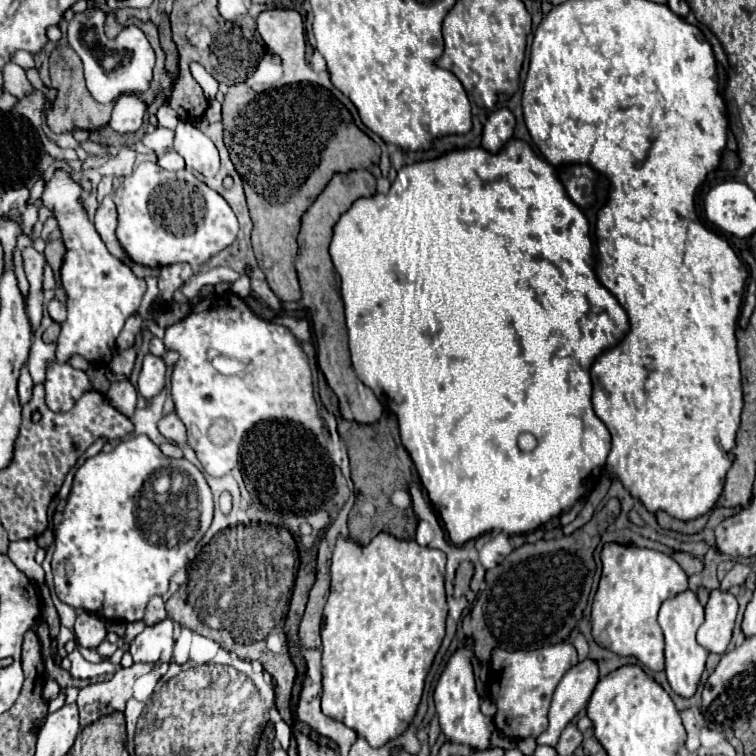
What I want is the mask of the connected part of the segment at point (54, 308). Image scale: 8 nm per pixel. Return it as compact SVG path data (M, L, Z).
M52 298L48 302L48 312L50 312L50 318L54 322L64 322L66 320L66 306L58 298Z

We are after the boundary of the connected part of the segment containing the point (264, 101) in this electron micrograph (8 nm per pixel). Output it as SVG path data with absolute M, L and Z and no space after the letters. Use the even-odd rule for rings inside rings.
M234 84L228 88L222 102L222 122L224 122L224 144L230 152L230 158L244 180L244 192L248 198L250 216L254 222L252 246L262 264L262 258L270 256L274 266L266 270L270 290L282 302L298 302L300 286L296 278L296 236L300 230L300 218L308 206L318 198L324 186L330 182L334 172L348 172L358 168L372 168L380 160L378 144L366 136L356 124L352 114L338 102L338 98L316 84L290 84L268 92L254 92L248 84Z

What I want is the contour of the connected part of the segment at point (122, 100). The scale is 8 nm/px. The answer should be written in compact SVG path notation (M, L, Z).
M122 94L114 102L110 126L116 132L120 132L120 134L136 132L142 126L142 118L144 118L146 108L148 108L148 104L140 96L136 96L136 94Z

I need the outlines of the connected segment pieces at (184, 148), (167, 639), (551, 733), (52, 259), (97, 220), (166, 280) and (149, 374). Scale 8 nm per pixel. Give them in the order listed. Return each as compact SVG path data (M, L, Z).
M180 122L176 126L174 150L186 160L186 166L210 178L220 170L220 156L214 142L204 136L190 122Z
M164 618L154 626L146 626L130 644L134 662L170 662L174 648L172 620Z
M592 658L578 662L576 666L572 666L564 674L560 684L556 686L552 706L550 706L550 712L548 712L550 726L548 726L546 732L542 732L538 736L538 744L554 746L558 742L562 730L586 706L586 702L592 694L592 688L598 682L598 676L600 676L598 660L592 660Z
M50 240L50 242L46 244L46 252L44 252L44 256L46 256L48 264L50 264L52 270L54 270L56 280L60 280L60 264L62 264L62 256L64 256L64 252L66 252L66 248L64 248L62 240Z
M104 198L100 202L100 208L96 210L96 216L94 216L94 224L96 224L96 230L100 234L100 238L104 240L106 248L110 250L110 254L118 260L128 260L124 248L120 246L118 238L116 238L116 226L118 226L118 212L116 212L116 206L112 202L112 198Z
M186 262L164 266L164 268L160 270L160 276L158 276L160 298L172 302L174 292L176 292L192 274L194 274L194 268L192 268L190 264L186 264Z
M148 354L144 358L144 366L142 366L142 372L140 372L140 378L138 378L138 392L146 400L150 400L164 388L164 382L166 382L166 364L164 364L164 360L158 358L158 356Z

